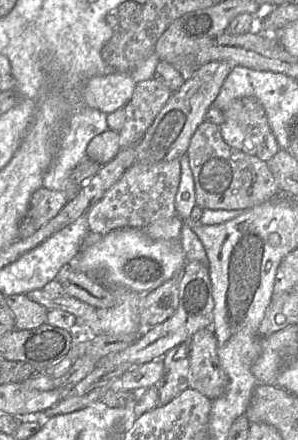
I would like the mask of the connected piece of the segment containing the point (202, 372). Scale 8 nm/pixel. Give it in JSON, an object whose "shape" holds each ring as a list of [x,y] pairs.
{"shape":[[[212,328],[197,331],[190,340],[188,385],[210,400],[221,397],[227,389],[228,378],[219,362]]]}

